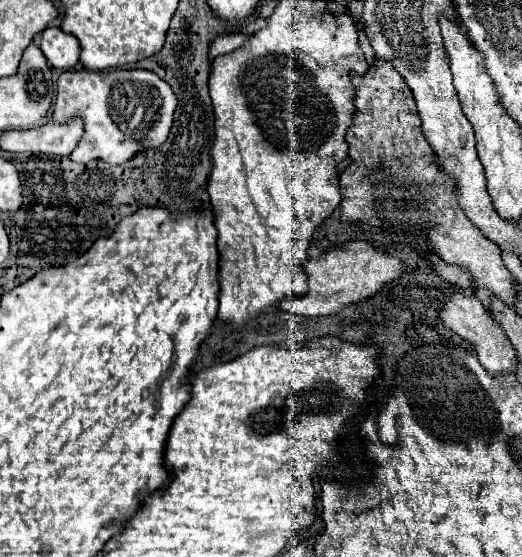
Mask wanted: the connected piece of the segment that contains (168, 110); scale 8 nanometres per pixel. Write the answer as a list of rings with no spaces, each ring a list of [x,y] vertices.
[[[115,69],[115,71],[65,71],[57,81],[57,101],[53,109],[55,123],[67,123],[75,117],[83,119],[83,137],[77,147],[69,153],[69,159],[75,163],[89,161],[105,161],[111,165],[121,165],[133,159],[135,155],[147,149],[159,149],[173,127],[173,115],[177,109],[177,95],[169,83],[165,83],[159,75],[145,69]]]

